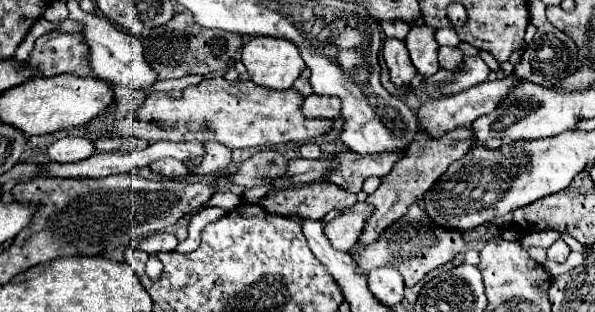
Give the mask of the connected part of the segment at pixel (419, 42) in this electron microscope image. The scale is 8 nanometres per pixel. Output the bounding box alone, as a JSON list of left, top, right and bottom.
[405,25,439,77]

